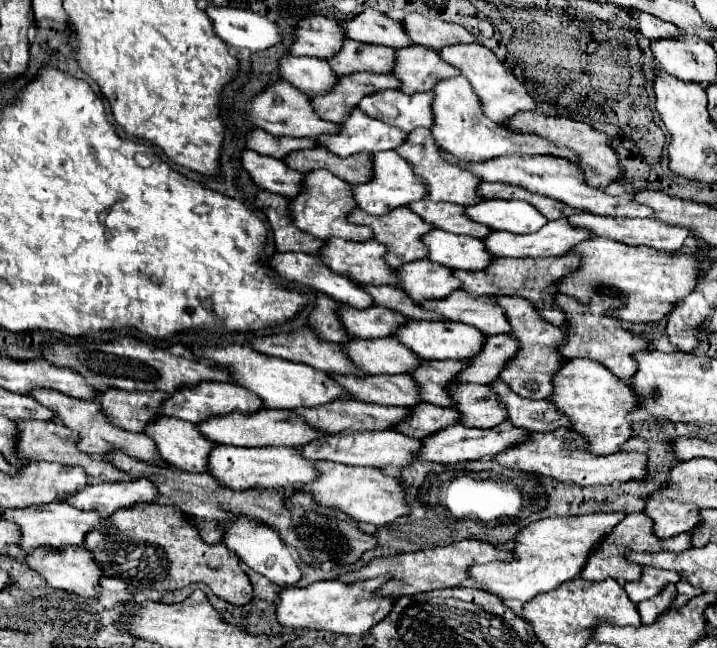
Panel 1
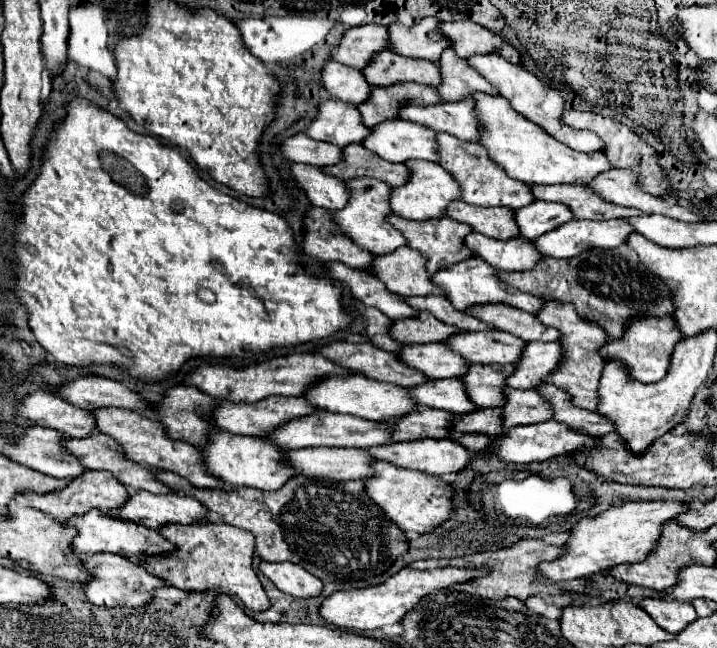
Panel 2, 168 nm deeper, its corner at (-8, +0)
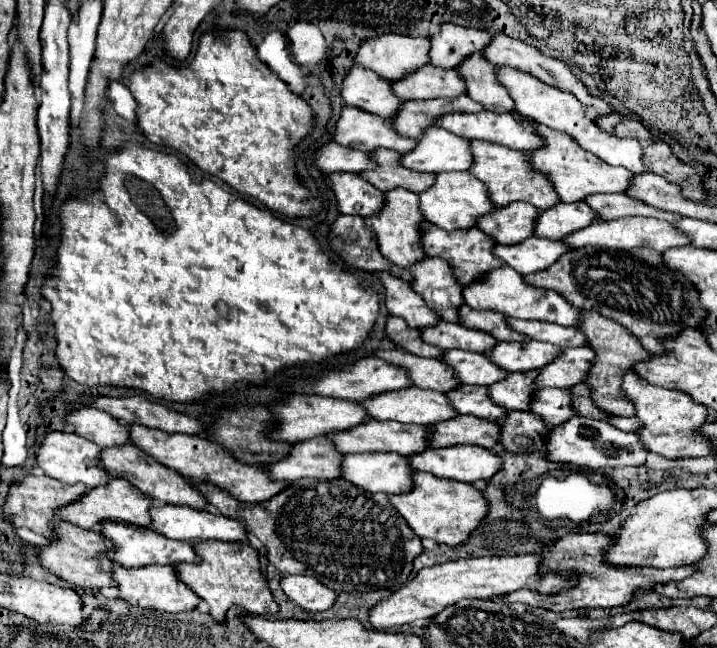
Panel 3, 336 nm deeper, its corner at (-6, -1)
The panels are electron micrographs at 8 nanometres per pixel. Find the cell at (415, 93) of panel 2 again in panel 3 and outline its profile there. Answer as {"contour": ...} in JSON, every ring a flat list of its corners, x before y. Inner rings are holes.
{"contour":[[467,94,457,98,441,98,441,100,405,100,399,106,399,112,389,118,393,124,393,130,399,132,399,136,407,138,419,138,423,134,423,128,431,126,431,122,449,112,481,112,483,106,475,104]]}

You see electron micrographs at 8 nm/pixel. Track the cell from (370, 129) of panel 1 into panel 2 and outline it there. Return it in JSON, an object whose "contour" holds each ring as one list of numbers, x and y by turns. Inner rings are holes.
{"contour":[[397,119,385,121,373,129,363,145,391,163,405,163,409,159,425,159,439,163,437,133,433,129]]}

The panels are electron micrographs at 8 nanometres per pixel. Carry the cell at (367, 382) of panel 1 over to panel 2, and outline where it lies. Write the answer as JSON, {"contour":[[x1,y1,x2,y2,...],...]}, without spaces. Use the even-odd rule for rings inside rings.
{"contour":[[433,379,419,387,413,387,411,393,421,407,445,409,455,415,477,411,477,405,469,399,469,395,465,395,465,385,461,379]]}

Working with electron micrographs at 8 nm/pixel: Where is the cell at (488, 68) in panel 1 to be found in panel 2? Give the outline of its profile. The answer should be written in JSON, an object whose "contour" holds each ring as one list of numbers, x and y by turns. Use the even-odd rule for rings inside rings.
{"contour":[[493,53,493,55,475,55,475,57,469,57,467,59,481,75,485,75,485,79,495,85,499,89,499,93,511,103,511,107,521,113,523,117,531,119,533,123,537,123,539,127,543,127,549,135,553,135,555,139,559,139,561,143,569,145,571,149,575,151,583,151,583,153,593,153,593,151,603,151,605,149,605,143,601,141,599,135,595,135,593,131,577,131,573,127,567,127,563,121,561,121,561,115,565,111,565,99,561,97,561,93,551,87,549,83,537,79,531,71,527,71,525,67,519,67,519,65,513,65,509,63,507,59,503,59,501,55]]}

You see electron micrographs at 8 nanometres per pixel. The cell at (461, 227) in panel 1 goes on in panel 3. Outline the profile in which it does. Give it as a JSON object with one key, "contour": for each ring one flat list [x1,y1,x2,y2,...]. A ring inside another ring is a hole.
{"contour":[[511,202,497,206,477,218,477,228,489,234,497,244,517,244,533,236,531,228,539,210,527,202]]}

